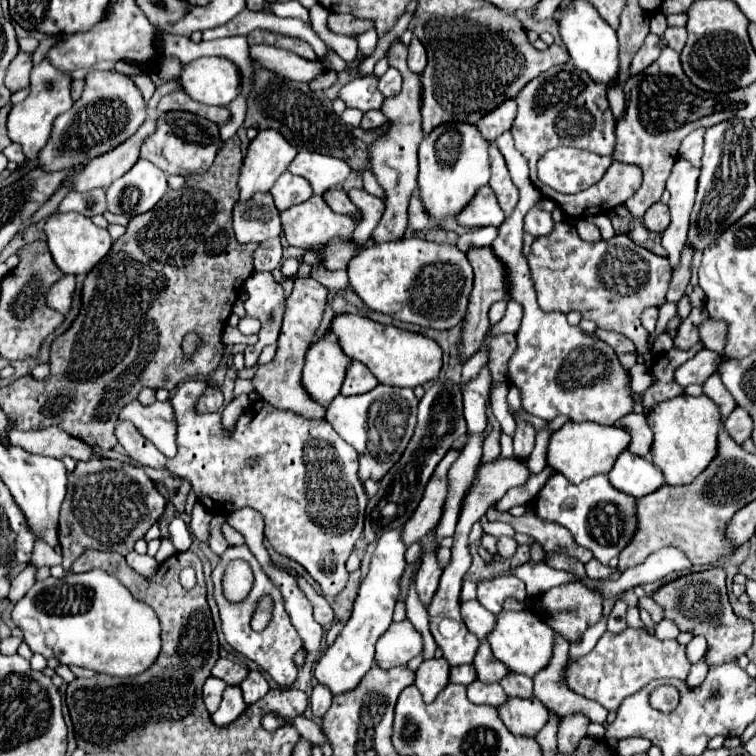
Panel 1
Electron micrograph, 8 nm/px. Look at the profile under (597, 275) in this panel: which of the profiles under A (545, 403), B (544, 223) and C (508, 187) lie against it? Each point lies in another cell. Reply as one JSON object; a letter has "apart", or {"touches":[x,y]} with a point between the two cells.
{"A":{"touches":[536,292]},"B":{"touches":[546,233]},"C":"apart"}

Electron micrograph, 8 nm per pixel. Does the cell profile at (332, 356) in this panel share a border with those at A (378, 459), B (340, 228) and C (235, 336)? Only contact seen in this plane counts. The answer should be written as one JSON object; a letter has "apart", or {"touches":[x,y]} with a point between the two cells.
{"A":{"touches":[333,399]},"B":"apart","C":"apart"}

